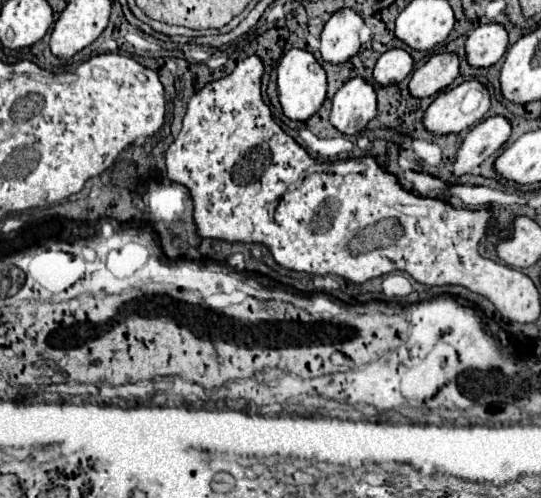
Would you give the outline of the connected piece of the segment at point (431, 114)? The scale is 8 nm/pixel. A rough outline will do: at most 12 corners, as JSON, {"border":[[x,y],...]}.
{"border":[[478,81],[440,93],[422,123],[434,135],[460,133],[490,109]]}

